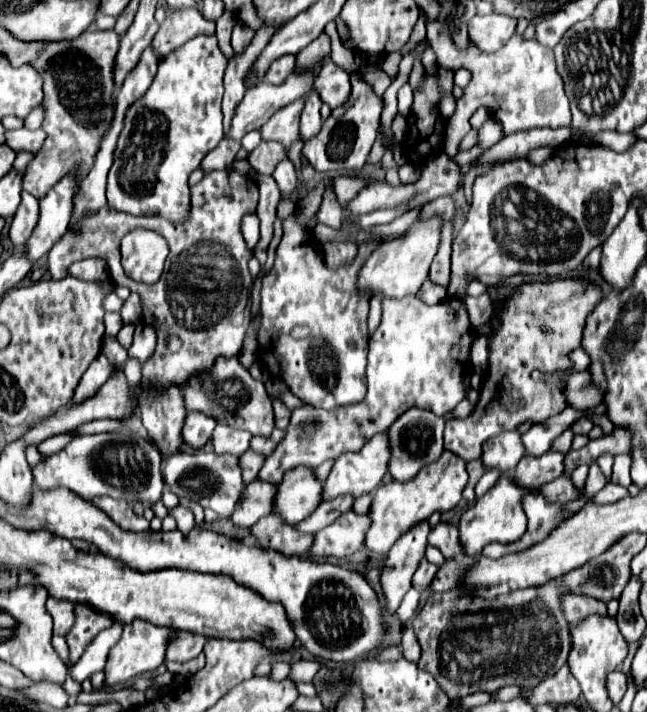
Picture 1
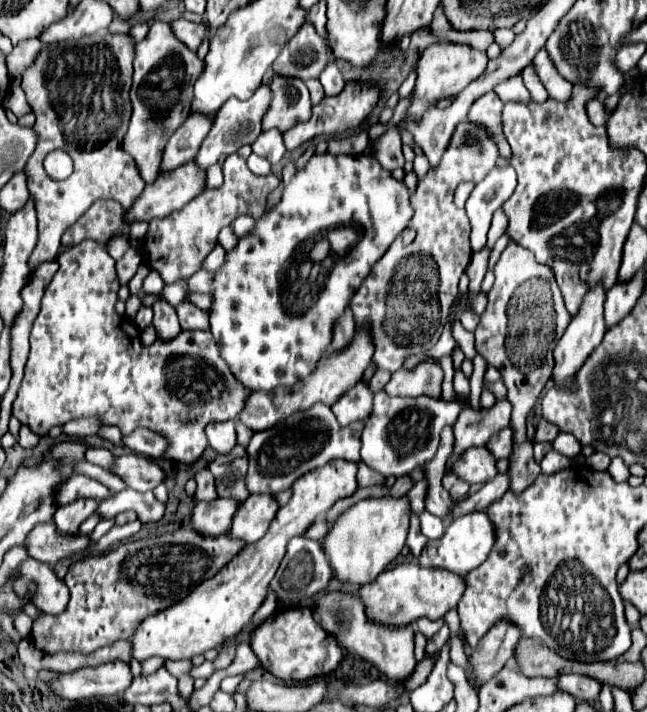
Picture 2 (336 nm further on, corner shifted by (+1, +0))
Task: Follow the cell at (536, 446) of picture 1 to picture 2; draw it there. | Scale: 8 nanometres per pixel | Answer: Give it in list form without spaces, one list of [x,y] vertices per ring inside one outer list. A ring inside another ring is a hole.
[[[501,429],[499,433],[491,435],[491,439],[487,441],[485,445],[489,449],[489,453],[495,457],[495,459],[507,459],[511,455],[511,449],[513,449],[513,433],[511,429]]]

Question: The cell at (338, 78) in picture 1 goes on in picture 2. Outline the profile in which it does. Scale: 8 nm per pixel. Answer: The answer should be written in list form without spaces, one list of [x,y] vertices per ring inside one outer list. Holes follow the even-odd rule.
[[[329,63],[327,69],[323,69],[323,73],[321,73],[319,79],[323,83],[323,89],[325,89],[325,95],[327,97],[341,93],[343,87],[345,87],[345,81],[341,77],[341,71],[339,71],[339,67],[335,63]]]

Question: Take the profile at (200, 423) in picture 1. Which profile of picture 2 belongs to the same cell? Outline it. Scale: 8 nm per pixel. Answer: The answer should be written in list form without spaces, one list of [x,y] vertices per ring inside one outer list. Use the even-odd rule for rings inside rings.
[[[135,429],[133,433],[123,435],[123,445],[143,457],[159,459],[163,455],[163,449],[167,449],[167,439],[151,433],[149,429]]]

